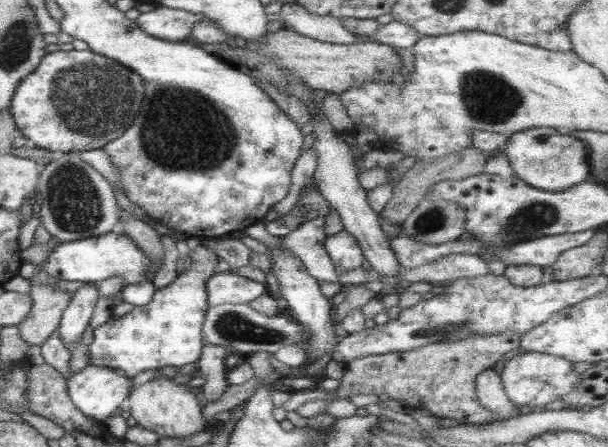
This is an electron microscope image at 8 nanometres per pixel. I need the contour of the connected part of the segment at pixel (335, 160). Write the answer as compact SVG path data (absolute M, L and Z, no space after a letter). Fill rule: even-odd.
M324 118L316 120L312 124L314 140L310 148L316 153L316 168L312 173L311 180L318 193L328 202L340 219L343 230L346 231L357 242L363 259L381 276L378 281L384 284L382 294L404 292L404 288L399 284L397 277L398 262L394 256L394 251L390 248L389 240L380 229L378 223L379 213L370 209L366 200L366 190L358 184L356 166L354 163L355 151L349 147L349 144L340 140L340 136L335 134L335 130Z

